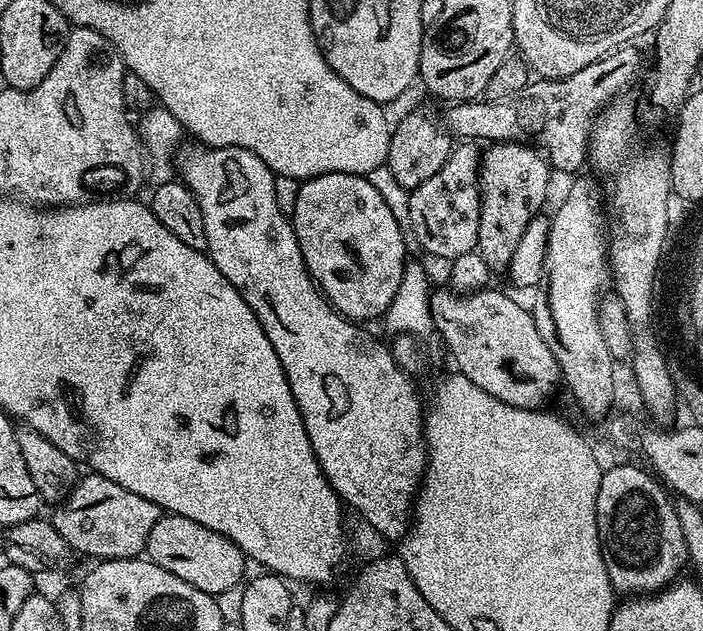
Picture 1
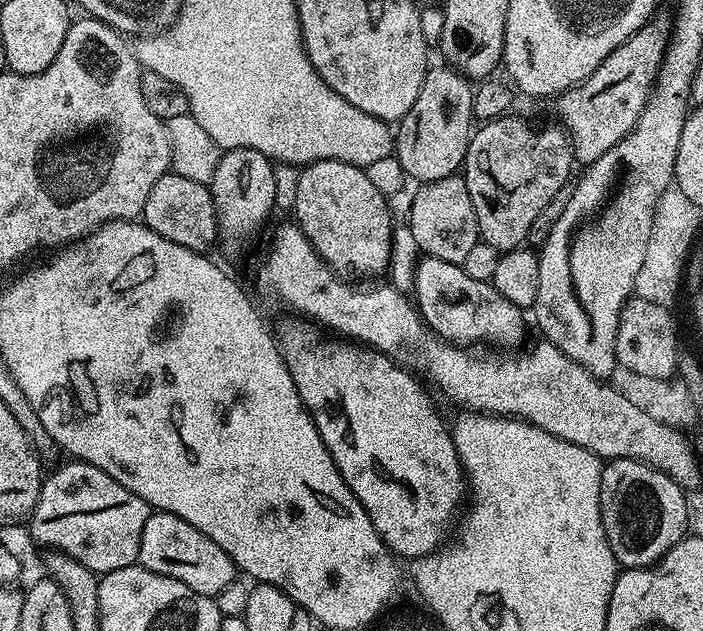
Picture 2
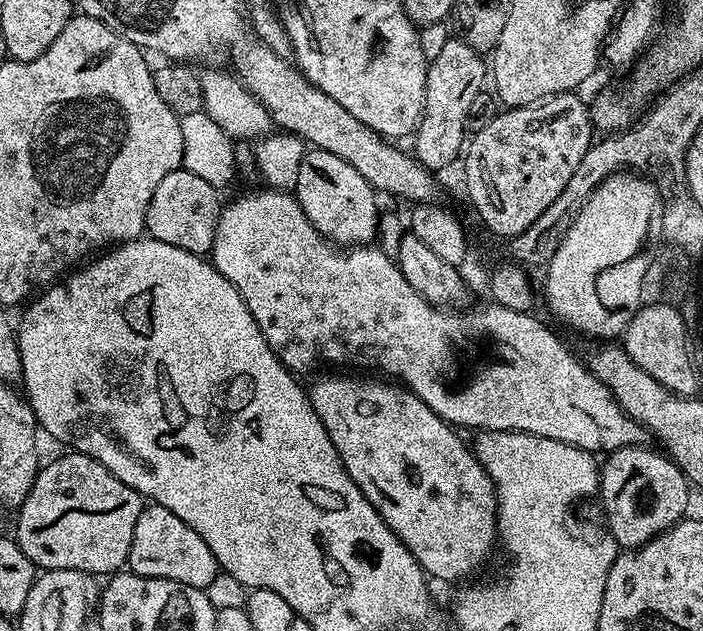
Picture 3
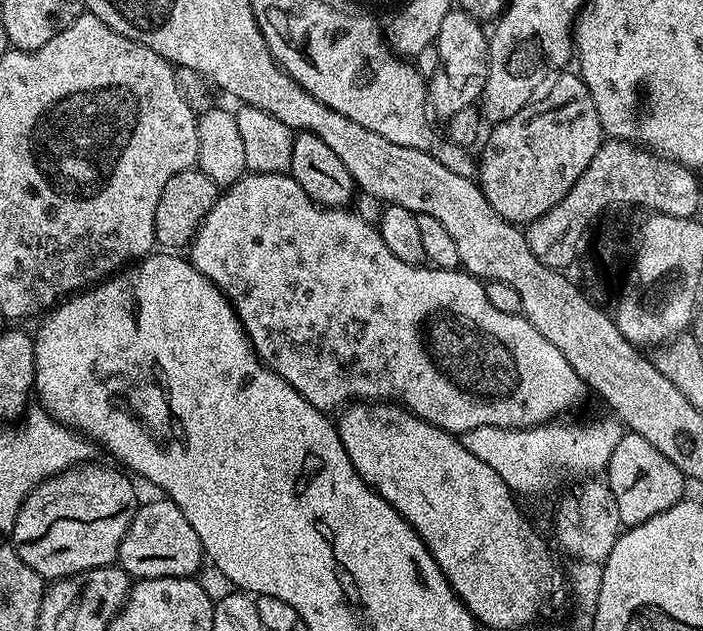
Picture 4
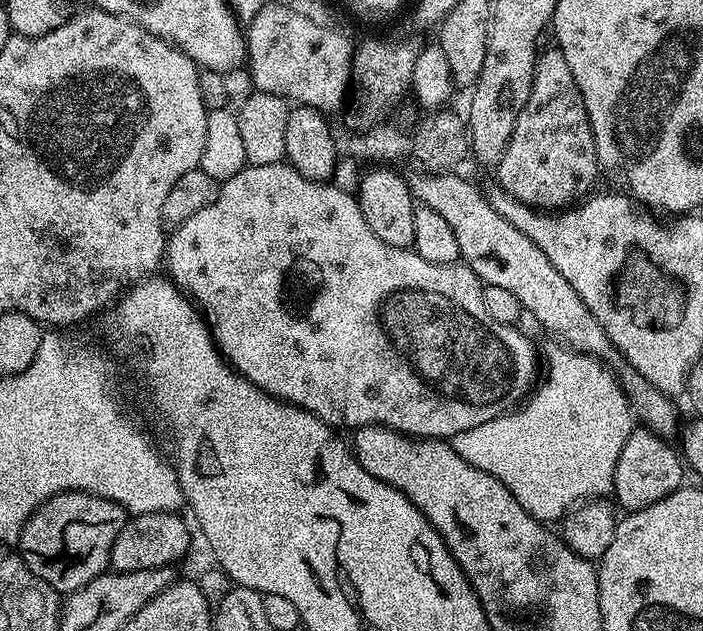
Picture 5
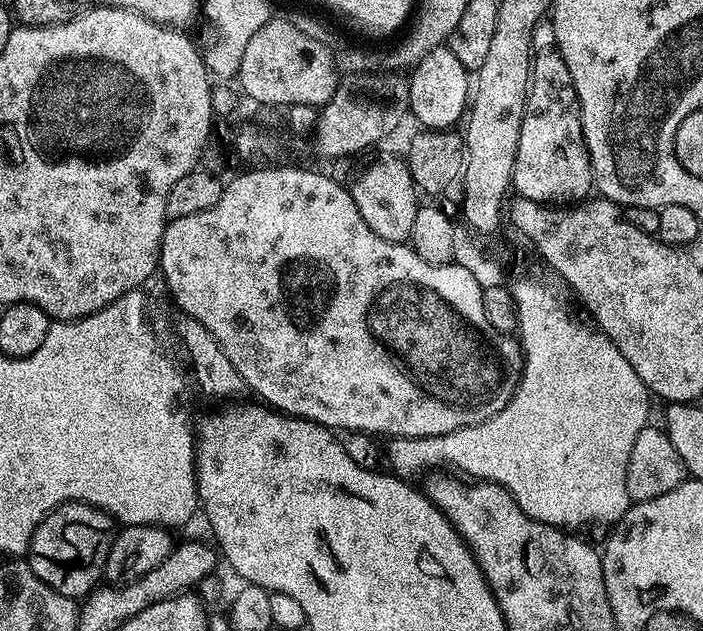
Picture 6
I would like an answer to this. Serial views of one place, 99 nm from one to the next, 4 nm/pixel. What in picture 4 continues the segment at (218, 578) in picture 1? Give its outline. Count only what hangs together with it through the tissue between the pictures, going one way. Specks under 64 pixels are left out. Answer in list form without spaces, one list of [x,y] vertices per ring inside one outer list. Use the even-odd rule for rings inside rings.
[[[167,498],[159,499],[152,500],[149,504],[141,503],[137,507],[134,518],[120,543],[119,567],[126,569],[129,576],[141,580],[153,580],[163,576],[195,577],[206,560],[202,542],[198,538],[198,534],[194,534],[194,526],[190,526],[190,522],[186,522],[186,514],[182,514],[182,510],[178,510],[176,503]]]

